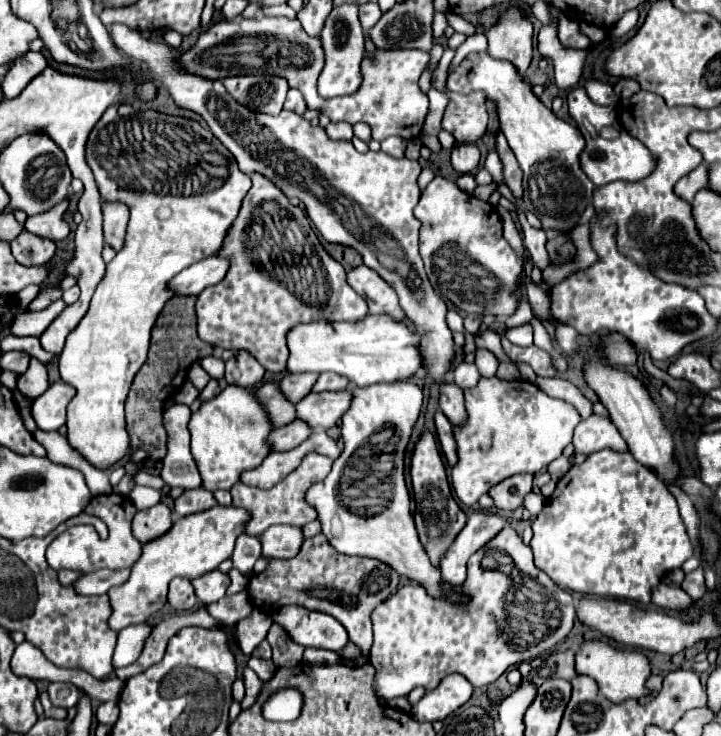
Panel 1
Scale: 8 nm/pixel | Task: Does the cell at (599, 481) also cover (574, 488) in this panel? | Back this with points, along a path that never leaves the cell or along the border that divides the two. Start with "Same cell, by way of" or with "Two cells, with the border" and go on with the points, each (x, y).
Same cell, by way of (597, 479)

